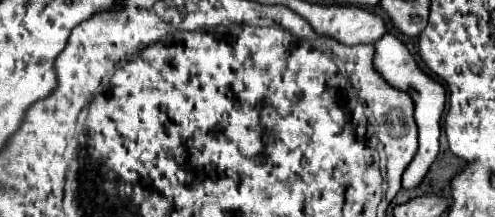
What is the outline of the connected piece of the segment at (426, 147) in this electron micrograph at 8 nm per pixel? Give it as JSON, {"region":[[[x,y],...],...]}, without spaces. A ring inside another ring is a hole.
{"region":[[[386,33],[380,41],[376,41],[376,55],[374,55],[374,65],[376,71],[394,87],[404,89],[412,95],[414,99],[414,107],[416,107],[416,125],[418,125],[418,143],[420,149],[416,153],[416,157],[412,159],[412,163],[406,167],[404,175],[402,175],[402,187],[404,189],[414,189],[420,185],[420,181],[424,179],[424,175],[428,173],[428,169],[432,167],[432,163],[438,157],[438,137],[440,137],[440,117],[444,111],[444,101],[446,101],[446,91],[442,87],[440,81],[432,79],[430,75],[426,75],[420,65],[416,63],[416,59],[412,57],[412,53],[408,51],[408,47],[396,37]]]}

